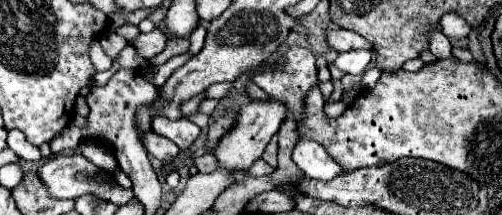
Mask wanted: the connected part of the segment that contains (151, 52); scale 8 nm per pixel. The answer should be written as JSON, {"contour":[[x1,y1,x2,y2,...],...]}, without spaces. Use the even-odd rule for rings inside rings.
{"contour":[[153,29,151,33,141,33,133,45,145,59,153,59,165,49,165,43,167,43,167,33,163,33,161,29]]}

